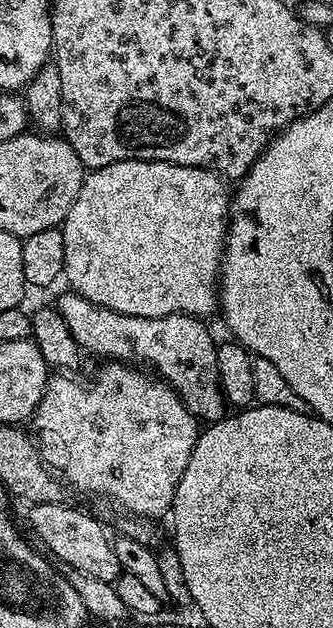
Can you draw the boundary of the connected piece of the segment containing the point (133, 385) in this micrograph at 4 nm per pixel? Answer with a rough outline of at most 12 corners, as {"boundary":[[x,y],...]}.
{"boundary":[[107,361],[51,377],[34,412],[65,485],[158,520],[199,419]]}

